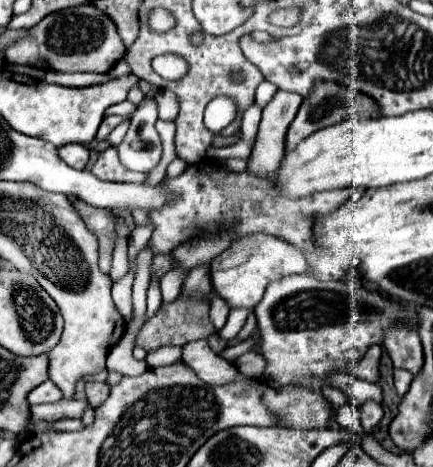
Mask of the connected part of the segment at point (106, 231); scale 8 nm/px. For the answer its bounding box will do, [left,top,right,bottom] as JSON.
[75,202,115,274]

